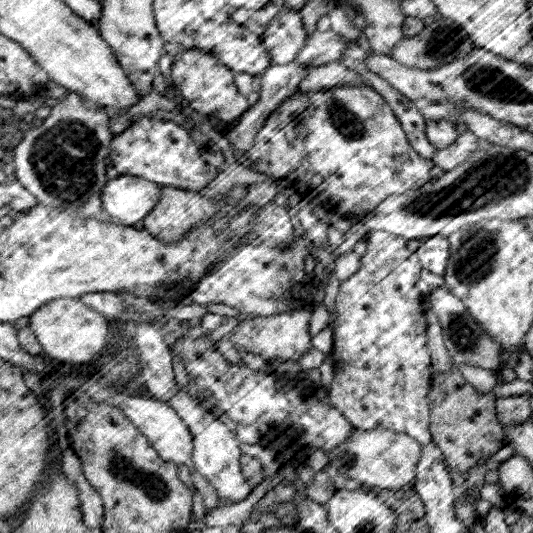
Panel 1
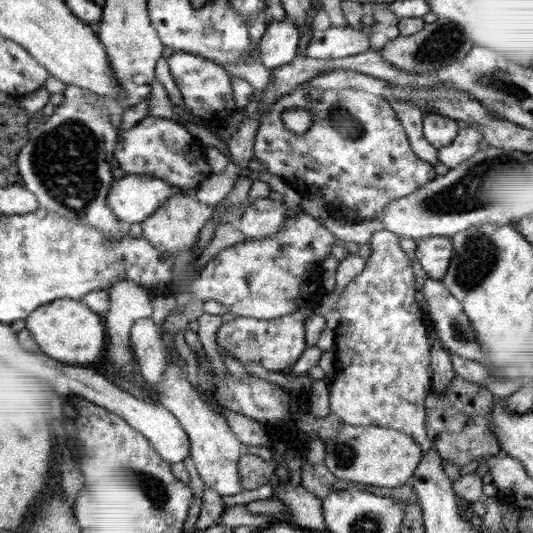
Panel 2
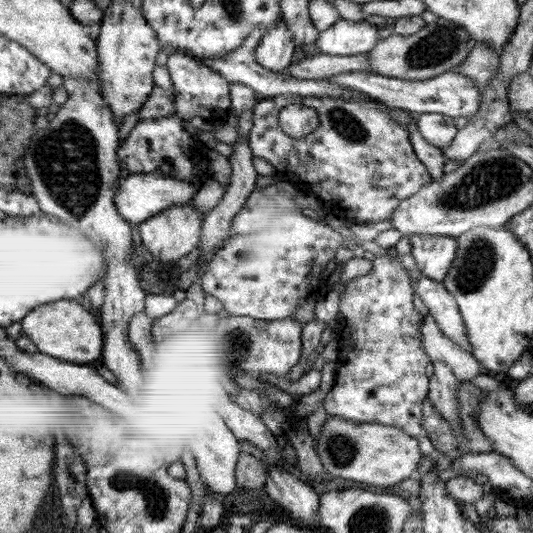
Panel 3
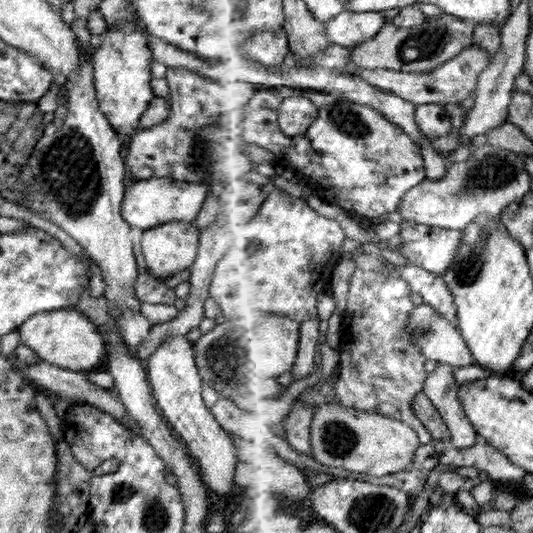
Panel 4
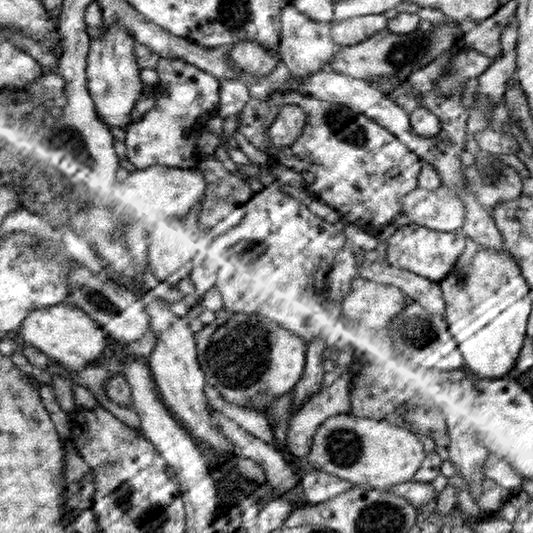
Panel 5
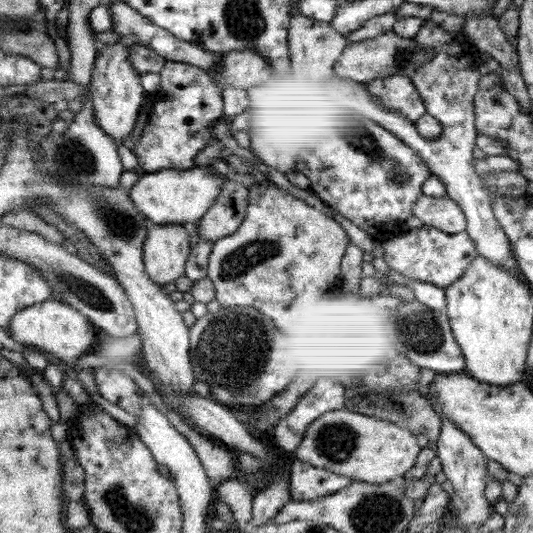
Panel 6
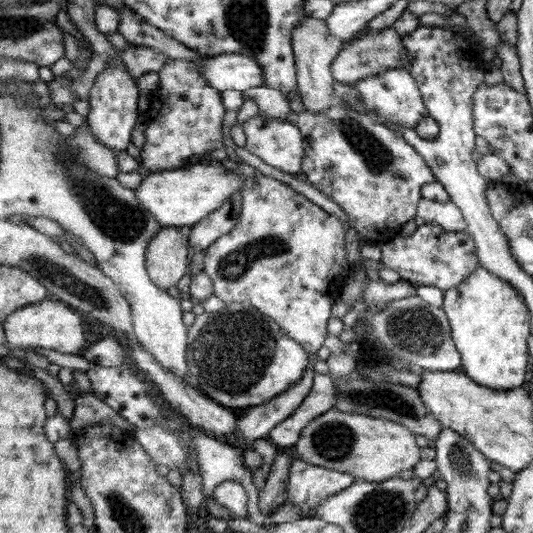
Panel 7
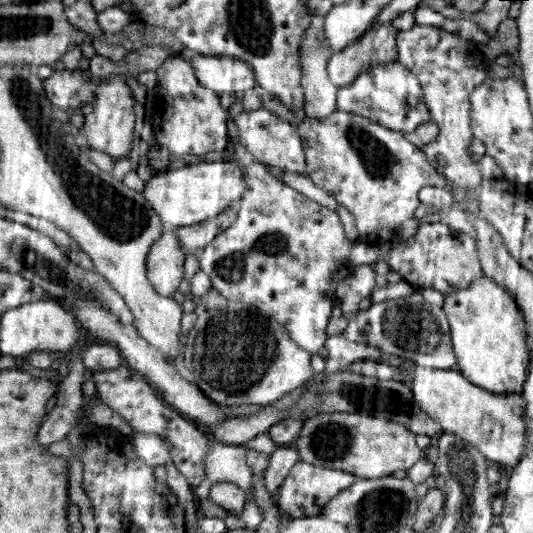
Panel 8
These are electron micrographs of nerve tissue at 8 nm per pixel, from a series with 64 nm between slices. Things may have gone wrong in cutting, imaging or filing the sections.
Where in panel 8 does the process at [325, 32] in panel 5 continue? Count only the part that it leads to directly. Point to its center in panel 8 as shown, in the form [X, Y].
[320, 95]

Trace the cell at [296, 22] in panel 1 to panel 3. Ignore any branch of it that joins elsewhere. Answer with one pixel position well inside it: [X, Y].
[275, 50]

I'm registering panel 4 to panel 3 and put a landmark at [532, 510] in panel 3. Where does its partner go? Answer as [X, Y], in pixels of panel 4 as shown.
[531, 502]

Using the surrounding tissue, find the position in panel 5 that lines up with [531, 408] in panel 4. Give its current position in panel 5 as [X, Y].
[526, 413]

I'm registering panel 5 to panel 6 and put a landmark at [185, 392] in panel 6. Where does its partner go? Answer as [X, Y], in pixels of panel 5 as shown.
[191, 396]

